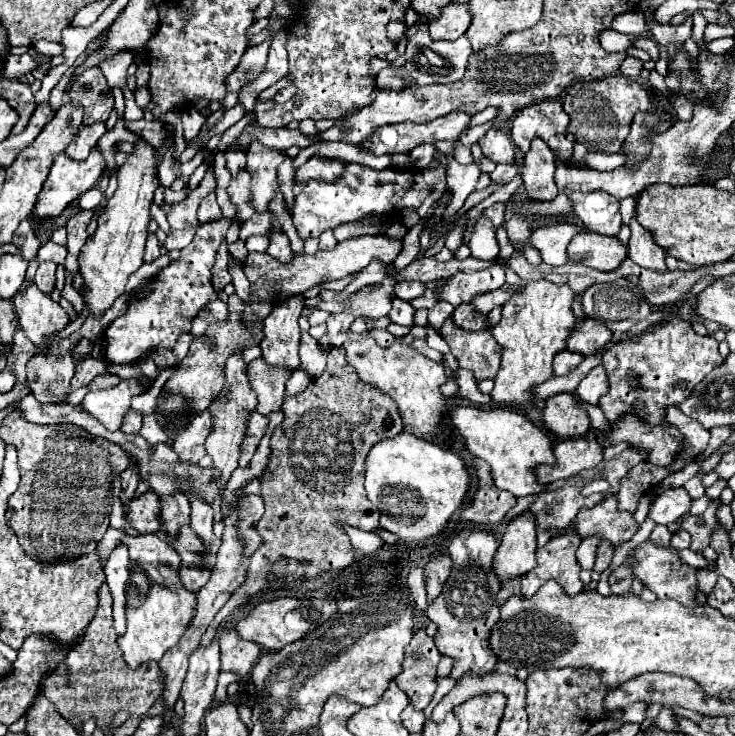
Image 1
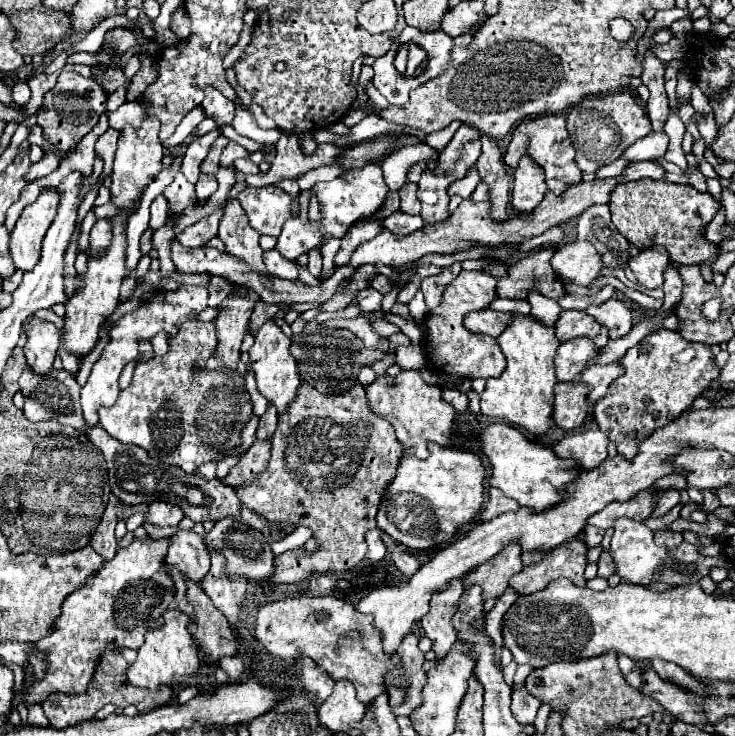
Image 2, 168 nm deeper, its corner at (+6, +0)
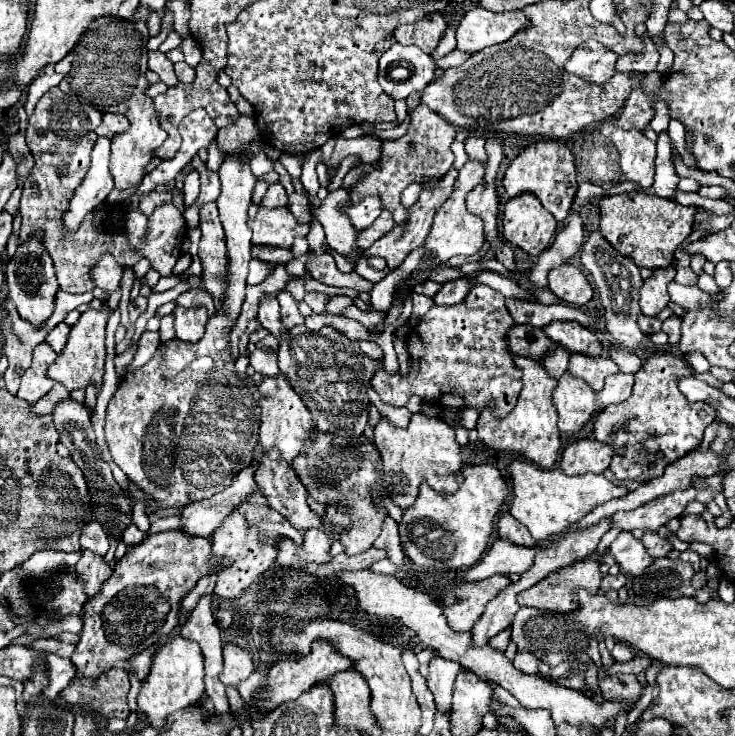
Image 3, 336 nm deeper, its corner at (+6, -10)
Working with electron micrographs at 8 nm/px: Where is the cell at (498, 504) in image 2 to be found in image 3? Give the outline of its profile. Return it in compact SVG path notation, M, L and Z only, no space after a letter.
M503 512L497 518L497 534L507 540L513 540L515 544L521 544L521 546L535 546L537 544L533 540L533 536L529 534L529 530L523 524L519 524L509 512Z

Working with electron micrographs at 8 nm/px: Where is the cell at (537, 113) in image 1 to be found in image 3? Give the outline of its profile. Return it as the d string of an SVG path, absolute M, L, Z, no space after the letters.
M541 140L521 150L521 154L509 164L503 176L503 188L509 196L517 196L521 192L533 192L541 204L555 216L555 220L565 220L573 198L577 194L577 168L573 162L571 150L559 140Z

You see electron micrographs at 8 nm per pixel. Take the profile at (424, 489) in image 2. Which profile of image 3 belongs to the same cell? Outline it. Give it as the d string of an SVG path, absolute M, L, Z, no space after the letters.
M489 464L461 468L461 484L453 494L441 494L429 488L429 484L421 484L415 504L403 510L401 522L397 524L405 554L413 564L427 570L461 570L473 566L487 548L493 522L507 496L509 488L503 476Z

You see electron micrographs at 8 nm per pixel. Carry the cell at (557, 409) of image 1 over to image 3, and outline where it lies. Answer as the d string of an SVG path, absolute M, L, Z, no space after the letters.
M565 372L553 392L553 406L559 412L559 430L579 432L595 412L595 392L589 384Z

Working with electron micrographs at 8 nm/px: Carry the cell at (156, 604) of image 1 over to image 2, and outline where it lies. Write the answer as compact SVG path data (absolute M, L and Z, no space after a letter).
M167 612L165 624L145 634L145 644L137 650L139 652L137 662L131 664L127 672L129 684L147 690L159 690L161 686L177 688L195 678L199 674L199 650L193 644L193 636L189 634L189 624L191 624L189 616L181 612Z

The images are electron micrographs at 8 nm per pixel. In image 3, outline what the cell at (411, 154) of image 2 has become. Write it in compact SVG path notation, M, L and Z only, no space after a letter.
M454 141L451 145L451 150L455 156L453 168L459 170L459 168L465 164L465 160L467 160L467 154L465 154L465 148L463 148L463 142Z

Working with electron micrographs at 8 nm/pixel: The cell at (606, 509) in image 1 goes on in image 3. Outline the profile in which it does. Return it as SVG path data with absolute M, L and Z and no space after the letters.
M695 488L677 490L677 492L671 492L669 496L659 496L649 504L643 504L641 508L613 514L611 528L619 528L619 530L639 528L639 530L657 532L671 518L679 518L683 514L683 508L691 500L695 500Z

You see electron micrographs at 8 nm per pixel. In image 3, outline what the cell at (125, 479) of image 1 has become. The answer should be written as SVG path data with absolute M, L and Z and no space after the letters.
M83 550L81 560L77 562L75 570L85 582L87 596L97 594L99 586L111 576L111 566L109 566L109 562L105 562L105 556L99 556L91 550Z

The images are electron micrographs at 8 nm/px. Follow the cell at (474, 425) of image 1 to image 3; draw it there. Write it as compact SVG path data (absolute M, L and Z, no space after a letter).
M511 456L511 462L507 466L507 472L511 476L511 502L509 512L513 518L517 518L521 524L527 526L531 536L541 542L549 536L561 534L567 526L579 522L585 512L591 512L597 504L603 504L607 500L619 498L627 494L627 488L611 484L601 474L581 474L581 476L567 476L561 470L543 470L535 466L533 462L521 460Z

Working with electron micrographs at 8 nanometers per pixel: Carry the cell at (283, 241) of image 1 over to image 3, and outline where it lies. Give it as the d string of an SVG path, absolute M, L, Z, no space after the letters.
M287 290L277 292L277 300L279 300L279 304L281 304L281 316L283 316L283 324L285 324L285 328L291 330L293 326L305 322L305 318L303 318L301 312L299 312L297 300L295 300Z

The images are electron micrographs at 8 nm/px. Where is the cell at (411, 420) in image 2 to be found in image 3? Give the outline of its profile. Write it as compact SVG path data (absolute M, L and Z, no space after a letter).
M421 412L413 414L407 428L399 428L391 424L387 418L381 418L379 424L373 430L375 444L383 456L385 466L385 484L391 492L391 500L399 508L407 508L415 502L417 490L421 480L427 480L437 492L455 492L459 478L459 470L463 466L461 462L461 448L455 440L455 432L449 424L445 424L441 418L431 418Z

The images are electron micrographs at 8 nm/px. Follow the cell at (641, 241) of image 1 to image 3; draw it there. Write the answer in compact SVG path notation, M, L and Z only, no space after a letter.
M653 268L653 274L643 280L639 292L639 306L647 316L657 316L669 302L667 284L675 278L675 268Z

